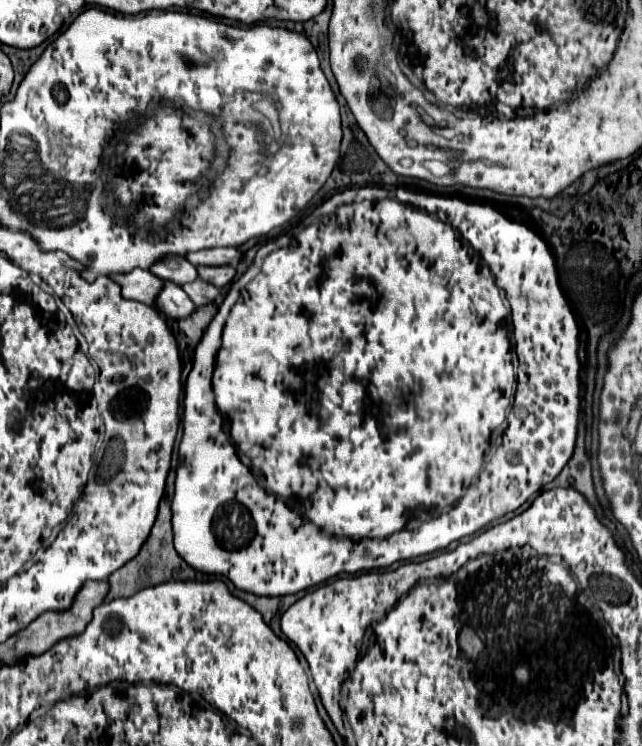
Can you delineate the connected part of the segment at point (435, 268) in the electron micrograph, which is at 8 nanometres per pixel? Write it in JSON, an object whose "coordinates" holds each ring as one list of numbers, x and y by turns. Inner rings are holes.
{"coordinates":[[397,189,397,191,393,191,393,193,391,193,391,195,393,195,393,197,395,197,395,199,403,199,403,203,415,203,415,207,411,207,411,205,403,205,403,203,399,203,399,201,395,201,395,199,381,199,381,201,349,201,349,195,347,195,347,193,345,193,345,191,343,191,343,193,337,193,337,195,333,195,333,197,331,197,331,199,327,199,327,201,325,201,325,203,323,203,323,205,319,205,319,207,317,207,317,209,315,209,315,211,313,211,313,213,311,213,311,215,309,215,309,217,307,217,307,219,305,219,305,221,303,221,303,227,299,227,299,231,297,231,297,233,291,233,291,239,289,239,289,245,285,245,285,247,279,247,279,249,277,249,277,251,273,251,273,253,269,253,269,255,267,255,267,257,265,257,265,261,263,261,263,267,261,267,261,271,259,271,259,273,257,273,257,275,255,275,255,277,253,277,253,281,249,281,249,283,247,283,247,285,245,285,245,287,243,287,243,289,241,289,241,291,239,291,239,299,237,299,237,303,235,303,235,305,233,305,233,307,231,307,231,311,229,311,229,317,227,317,227,321,225,321,225,327,223,327,223,341,221,341,221,347,219,347,219,349,217,349,217,355,215,355,215,327,219,327,219,315,215,315,215,319,213,319,213,321,211,321,211,325,209,325,209,327,207,327,207,329,205,329,205,333,203,333,203,337,201,337,201,341,199,341,199,345,197,345,197,349,195,349,195,355,193,355,193,359,205,359,205,355,209,355,209,353,211,353,211,355,213,355,213,357,215,357,215,367,213,367,213,375,209,375,209,383,185,383,185,384,184,384,184,394,185,394,185,395,184,395,184,397,183,397,183,421,181,421,181,425,183,425,183,437,181,437,181,443,179,443,179,463,181,463,181,465,179,465,179,467,177,467,177,479,175,479,175,497,173,497,173,499,172,499,172,502,171,502,171,510,172,510,172,531,173,531,173,535,175,535,175,549,177,549,177,553,179,553,179,555,181,555,181,557,183,557,183,559,185,559,185,561,187,561,187,563,189,563,189,565,191,565,191,567,193,567,193,569,197,569,197,571,201,571,201,573,217,573,217,575,225,575,225,577,227,577,227,579,231,579,231,581,233,581,233,585,235,585,235,587,239,587,239,589,243,589,243,591,251,591,251,593,255,593,255,595,265,595,265,597,281,597,281,595,289,595,289,593,299,593,299,591,305,591,305,589,309,589,309,587,315,587,315,585,321,585,321,583,325,583,325,581,327,581,327,579,331,579,331,577,337,577,337,575,341,575,341,573,357,573,357,571,369,571,369,569,379,569,379,567,389,567,389,565,391,565,391,563,395,563,395,561,407,561,407,559,415,559,415,557,421,557,421,555,429,555,429,553,435,553,435,551,441,551,441,549,445,549,445,547,447,547,447,545,451,545,451,543,453,543,453,541,459,541,459,539,461,539,461,537,469,537,469,535,475,535,475,533,477,533,477,531,481,531,481,529,483,529,483,527,487,527,487,525,489,525,489,523,491,523,491,521,495,521,495,519,501,519,501,517,505,517,505,515,507,515,507,513,513,513,513,511,515,511,515,509,519,509,519,507,521,507,521,505,523,505,523,503,525,503,525,501,527,501,527,499,529,499,529,497,531,497,531,495,535,495,535,493,537,493,537,491,539,491,539,489,541,489,541,487,543,487,543,485,547,485,547,483,551,483,551,481,553,481,553,479,555,479,555,477,557,477,557,475,559,475,559,473,561,473,561,469,563,469,563,467,565,467,565,465,567,465,567,463,569,463,569,459,571,459,571,455,573,455,573,451,575,451,575,443,577,443,577,425,579,425,579,405,581,405,581,399,579,399,579,391,581,391,581,363,579,363,579,349,578,349,578,335,579,335,579,332,578,332,578,329,577,329,577,323,575,323,575,319,574,319,574,317,573,317,573,314,572,314,572,313,571,313,571,309,569,309,569,305,568,305,568,303,565,303,565,301,567,301,567,299,565,299,565,297,563,297,563,291,561,291,561,287,559,287,559,279,557,279,557,269,555,269,555,259,553,259,553,255,551,255,551,251,549,251,549,247,547,247,547,243,545,243,545,241,543,241,543,239,541,239,541,237,539,237,539,235,537,235,537,233,533,233,533,231,531,231,531,229,529,229,529,227,525,227,525,225,523,225,523,223,517,223,517,221,509,221,509,219,507,219,507,217,503,217,503,215,501,215,501,213,499,213,499,211,497,211,497,209,493,209,493,207,491,207,491,205,481,205,481,203,467,203,467,201,461,201,461,199,457,199,457,197,439,197,439,195,427,195,427,193,413,193,413,191,407,191,407,189],[453,227,455,227,455,229,457,229,457,231,459,231,459,233,461,233,461,235,463,235,463,237,465,237,465,239,467,239,467,241,469,241,469,243,471,243,471,245,473,245,473,247,475,247,475,251,479,251,479,255,483,255,483,261,485,261,485,263,487,263,487,265,489,265,489,267,491,267,491,271,495,271,495,277,493,277,493,273,491,273,491,271,489,271,489,267,487,267,487,265,485,265,485,263,483,263,483,261,481,261,481,257,479,257,479,255,477,255,477,253,475,253,475,251,473,251,473,249,471,249,471,247,469,247,469,245,467,245,467,243,465,243,465,241,463,241,463,239,461,239,461,237,459,237,459,233,457,233,457,231,455,231,455,229,453,229],[495,279,497,279,497,283,499,283,499,287,501,287,501,291,503,291,503,293,505,293,505,297,507,297,507,301,508,301,508,302,509,302,509,306,510,306,510,309,511,309,511,315,509,315,509,311,507,311,507,307,505,307,505,305,503,305,503,299,501,299,501,291,499,291,499,287,497,287,497,285,495,285],[513,337,514,337,514,349,515,349,515,353,516,353,516,354,517,354,517,357,518,357,518,360,519,360,519,383,517,383,517,391,519,391,519,395,521,395,521,397,517,397,517,401,515,401,515,403,513,403,513,395,515,395,515,371,513,371],[505,419,507,419,507,421,509,421,509,427,507,427,507,431,505,431,505,433,503,433,503,443,501,443,501,445,499,445,499,447,497,447,497,449,495,449,495,453,493,453,493,455,491,455,491,459,489,459,489,461,487,461,487,463,485,463,485,451,487,451,487,449,489,449,489,447,491,447,491,433,493,433,493,431,495,431,495,429,497,429,497,427,499,427,499,425,501,425,501,423,503,423,503,421,505,421],[431,507,441,507,441,509,445,509,445,507,447,507,447,509,445,509,445,513,441,513,441,515,437,515,437,517,427,517,427,519,425,519,425,521,423,521,423,517,419,517,419,511,427,511,427,513,429,513,429,511,431,511]]}

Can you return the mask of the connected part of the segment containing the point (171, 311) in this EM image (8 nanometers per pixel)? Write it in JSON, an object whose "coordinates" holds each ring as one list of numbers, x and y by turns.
{"coordinates":[[171,281,163,283,163,289,159,291,159,295,155,299,155,307,157,307,157,311,161,311,163,315,173,317,173,319,183,319,183,317,191,315,191,311,195,311,195,305,187,297,187,293]]}

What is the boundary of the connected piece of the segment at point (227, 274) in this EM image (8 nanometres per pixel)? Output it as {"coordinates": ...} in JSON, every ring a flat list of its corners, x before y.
{"coordinates":[[199,265,197,273,199,273,199,277,203,281,207,281,207,283,219,287,219,289,229,285,233,281,233,277,235,277,235,269,231,265,217,265,217,267,203,267,203,265]]}

